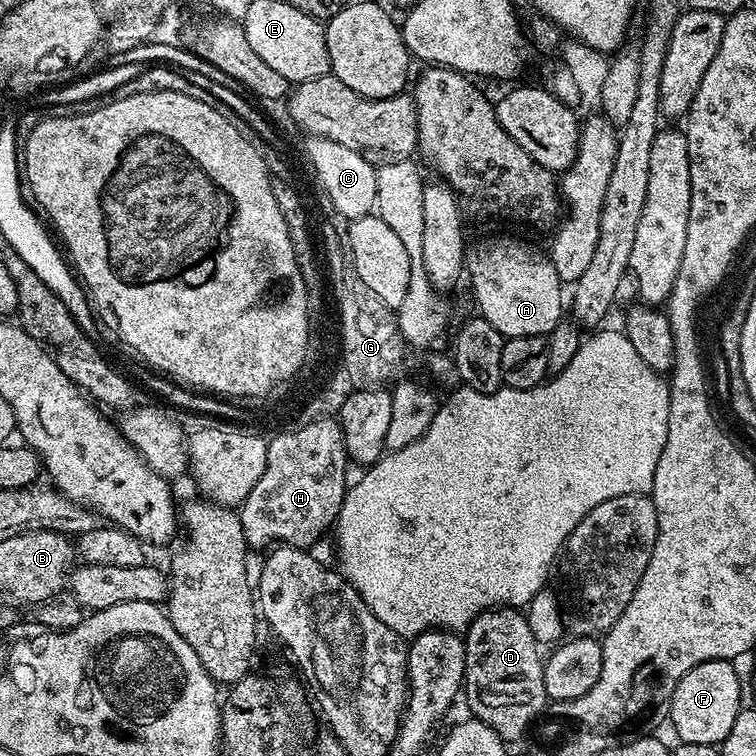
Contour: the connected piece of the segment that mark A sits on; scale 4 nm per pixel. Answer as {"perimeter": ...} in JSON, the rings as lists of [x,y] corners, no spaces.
{"perimeter":[[[488,240],[485,244],[476,244],[467,249],[466,252],[466,276],[472,279],[472,296],[476,299],[479,315],[486,318],[486,322],[490,322],[490,326],[494,326],[494,330],[498,330],[506,338],[509,336],[547,336],[554,330],[554,326],[558,326],[558,322],[562,318],[563,310],[566,308],[566,300],[560,297],[560,288],[562,289],[562,281],[558,278],[558,270],[554,270],[551,255],[539,252],[532,244],[523,244],[520,240]]]}

